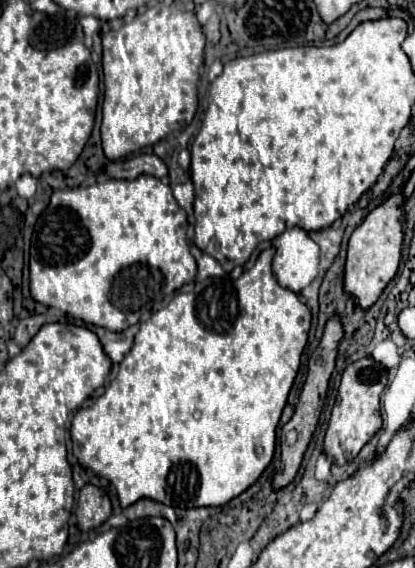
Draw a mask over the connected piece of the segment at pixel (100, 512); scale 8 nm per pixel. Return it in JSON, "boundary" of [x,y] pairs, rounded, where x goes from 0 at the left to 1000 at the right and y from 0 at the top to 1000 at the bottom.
{"boundary":[[[207,852],[188,873],[188,894],[183,894],[188,930],[198,937],[231,933],[265,912],[265,905],[270,905],[265,877],[241,859]]]}

